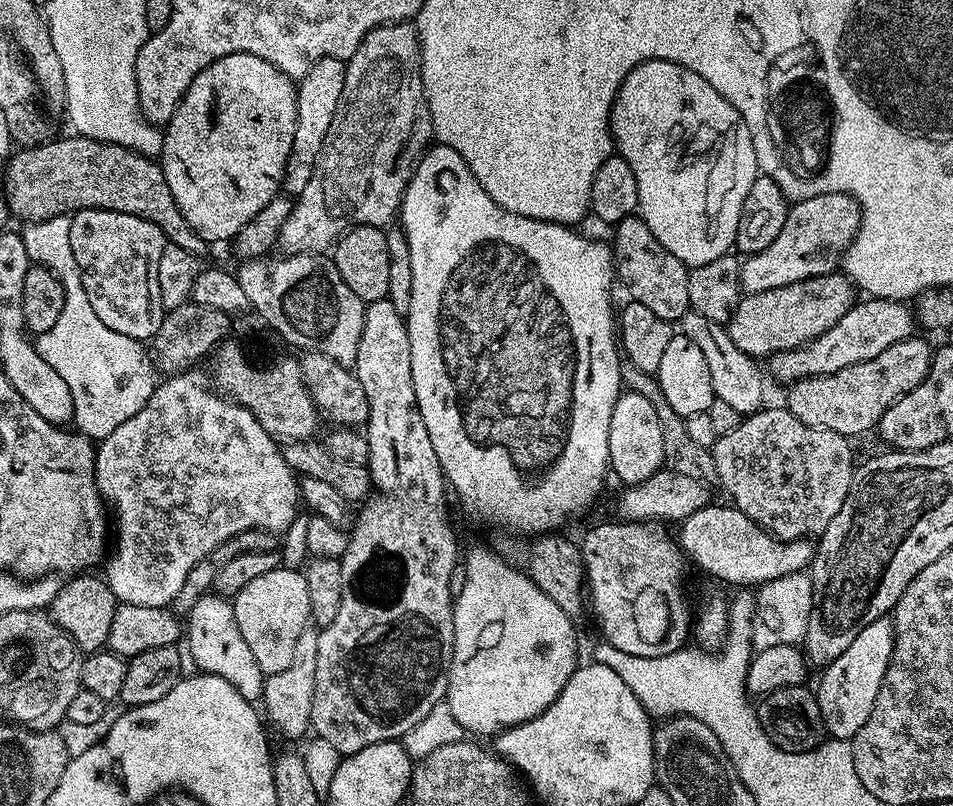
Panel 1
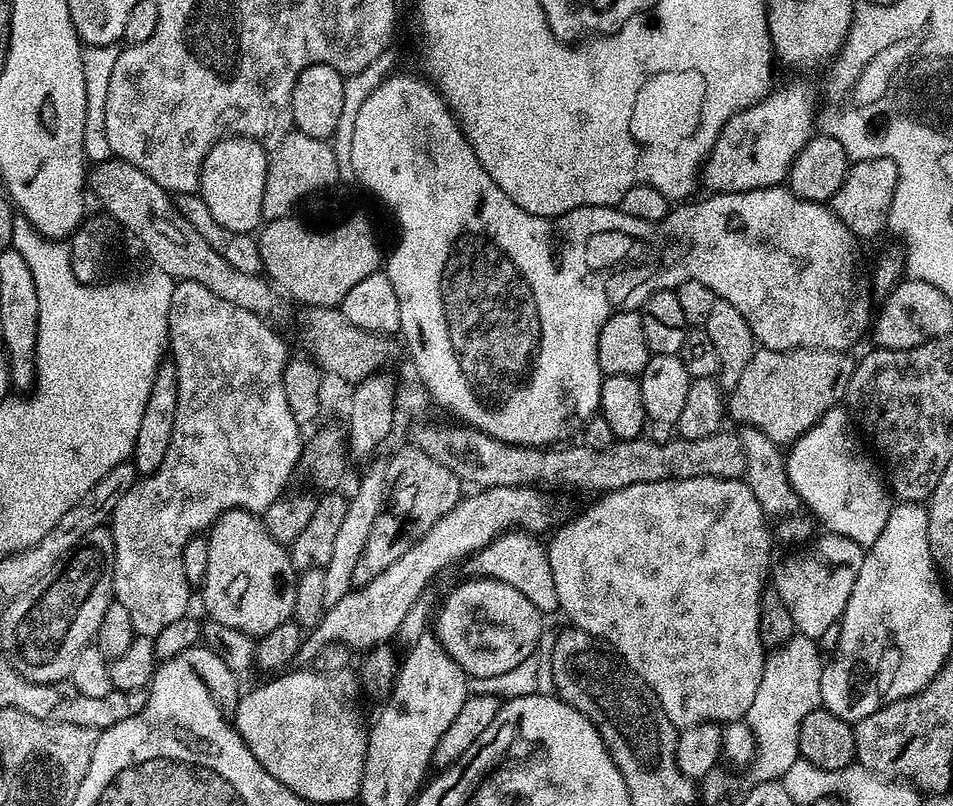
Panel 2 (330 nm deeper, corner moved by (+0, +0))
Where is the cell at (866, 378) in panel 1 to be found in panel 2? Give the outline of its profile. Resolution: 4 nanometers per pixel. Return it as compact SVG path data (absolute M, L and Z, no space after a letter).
M761 347L746 362L746 370L742 370L735 388L727 393L727 415L766 434L774 444L791 446L847 397L850 378L856 369L856 360L850 357L848 352L825 348L775 352Z

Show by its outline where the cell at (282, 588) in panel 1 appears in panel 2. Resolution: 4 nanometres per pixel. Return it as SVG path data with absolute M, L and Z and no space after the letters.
M244 508L222 513L207 533L206 539L210 554L206 561L202 591L204 608L211 619L222 622L222 626L234 626L234 630L242 630L253 638L270 634L270 630L292 619L298 569L292 565L289 549L268 533L263 519L257 513L248 512Z

